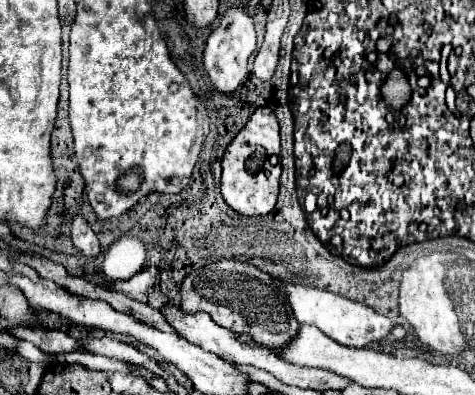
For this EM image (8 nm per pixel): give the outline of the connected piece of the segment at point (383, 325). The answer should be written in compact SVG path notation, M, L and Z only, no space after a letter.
M278 282L278 284L288 294L290 306L294 310L294 318L300 324L318 326L326 336L330 336L338 344L352 346L352 348L366 348L374 342L382 342L392 332L392 328L396 326L390 318L378 314L376 310L368 308L366 304L348 300L348 298L338 296L334 292L326 292L326 290L318 290L318 288L306 288L306 286L298 286L298 284L286 284L286 282Z

